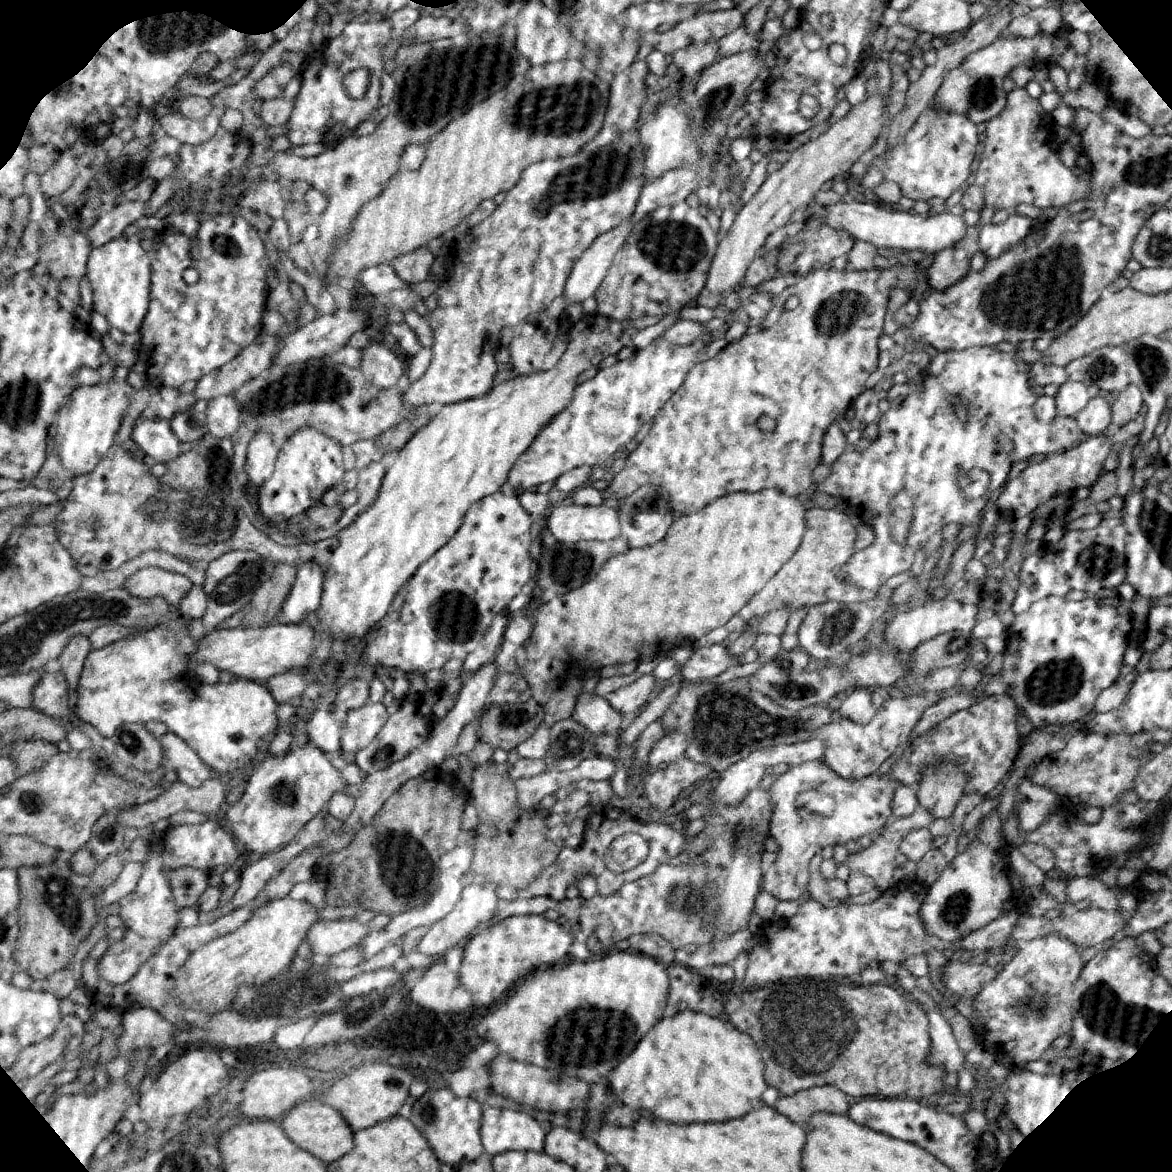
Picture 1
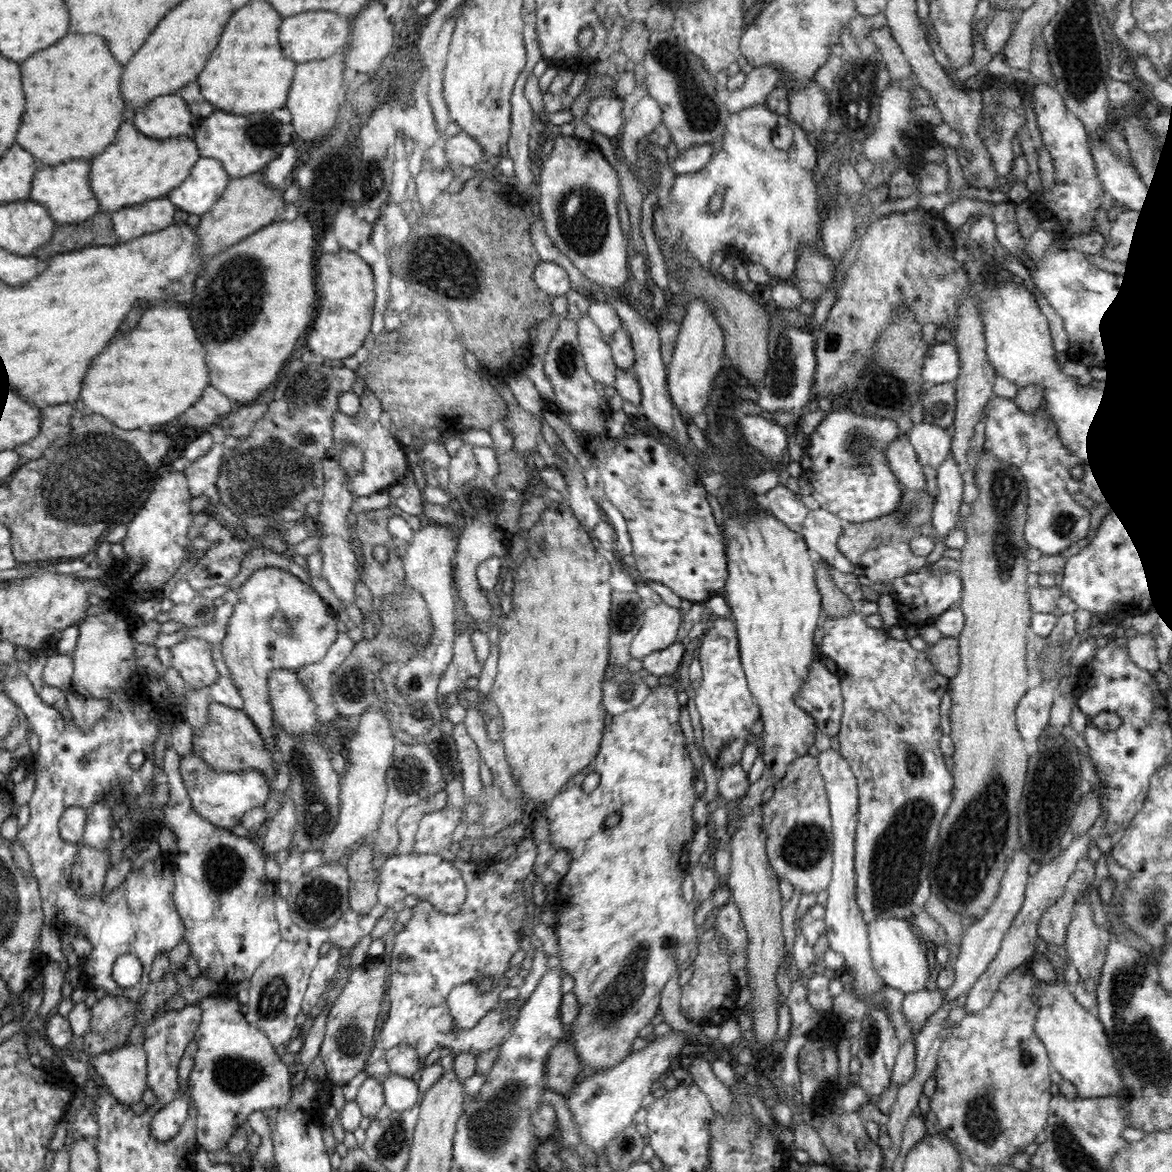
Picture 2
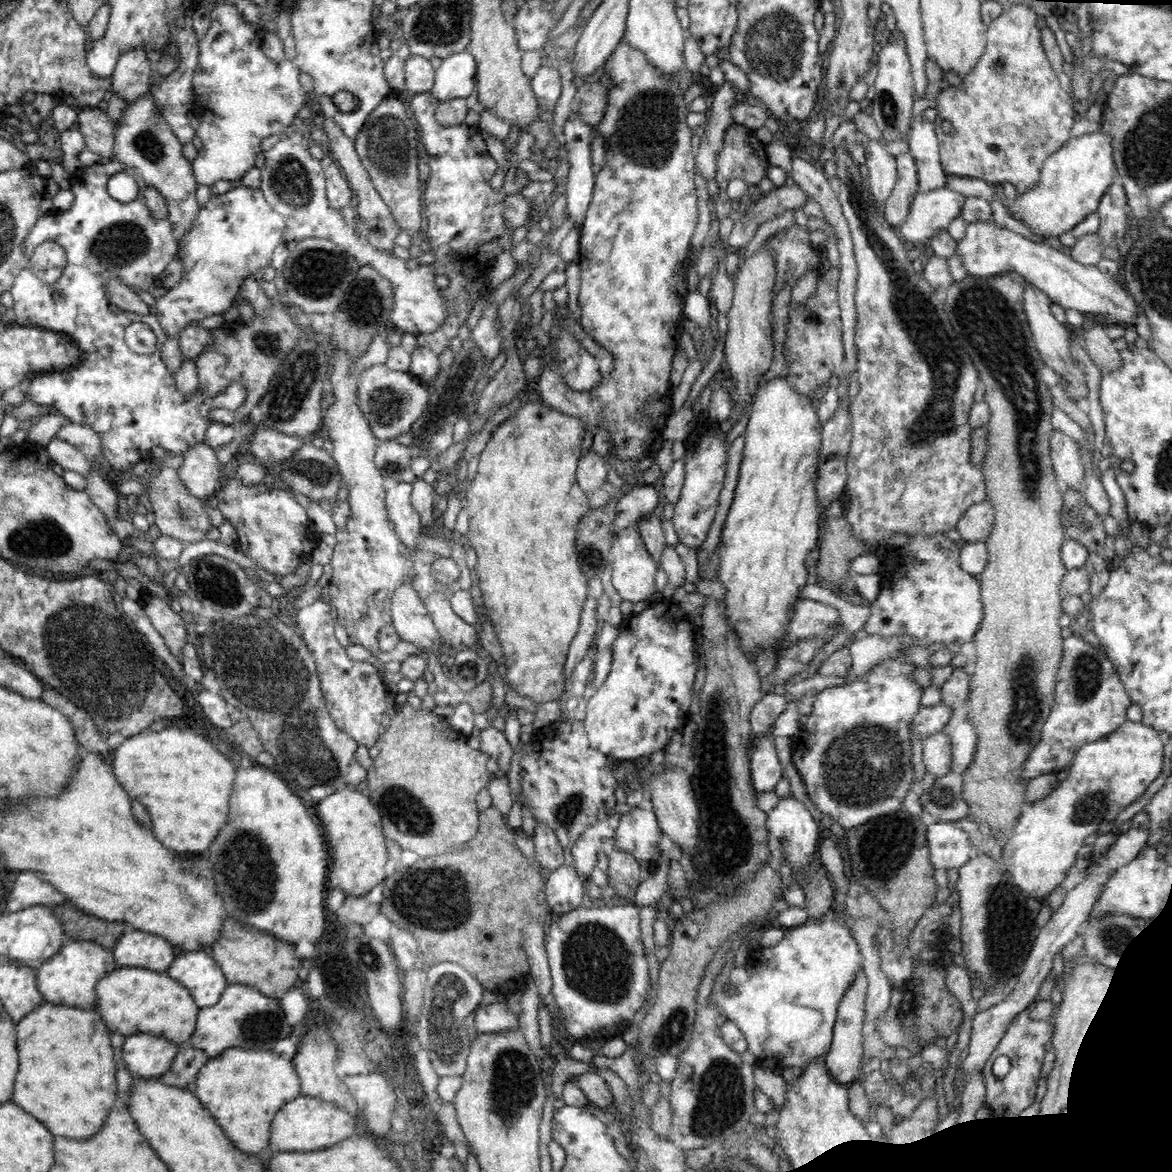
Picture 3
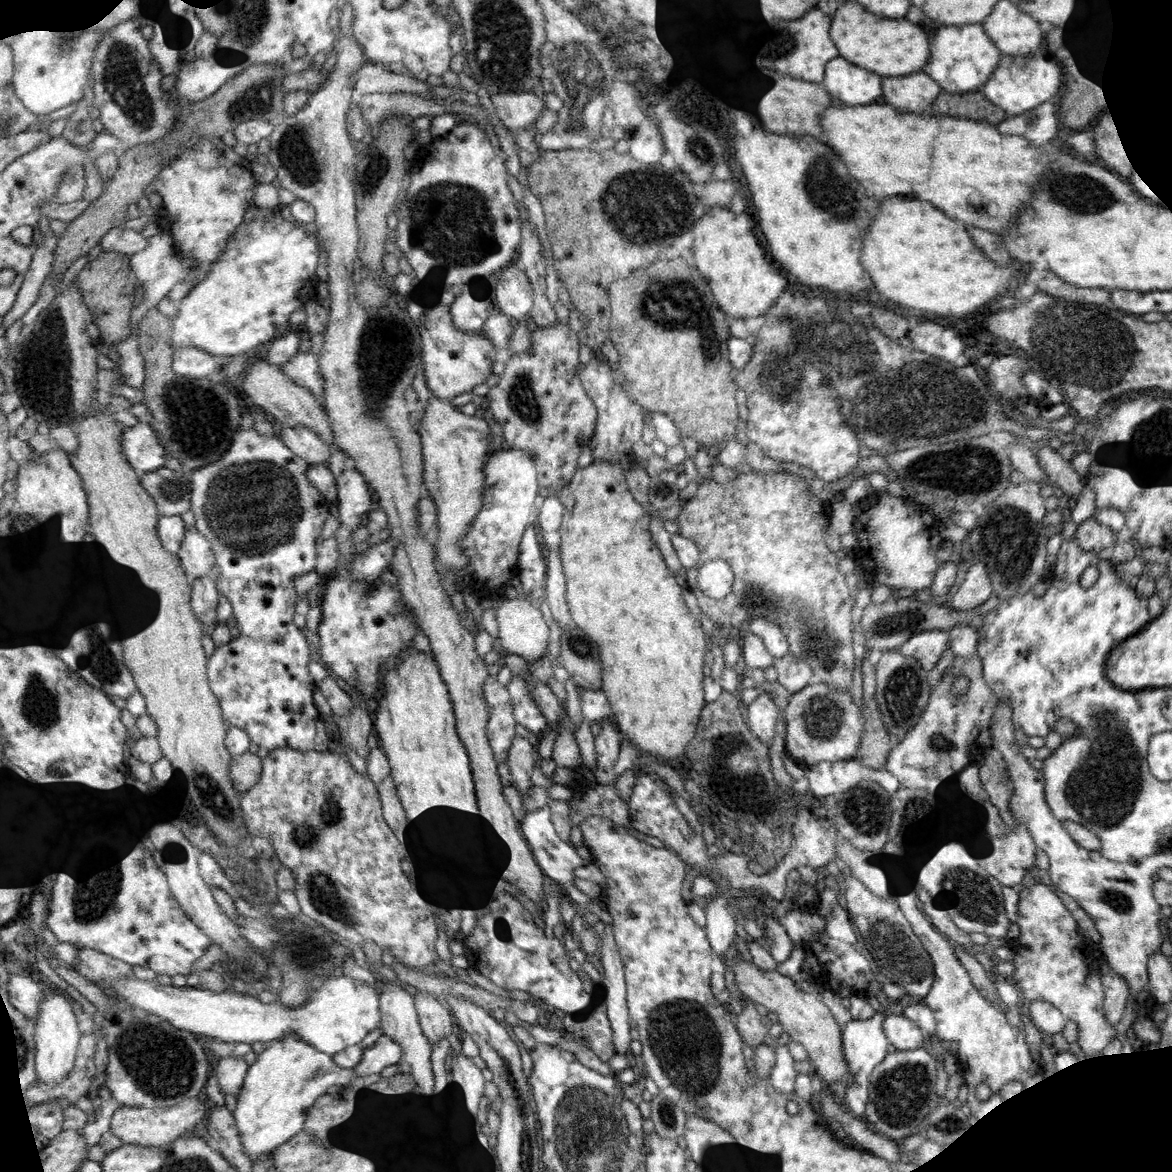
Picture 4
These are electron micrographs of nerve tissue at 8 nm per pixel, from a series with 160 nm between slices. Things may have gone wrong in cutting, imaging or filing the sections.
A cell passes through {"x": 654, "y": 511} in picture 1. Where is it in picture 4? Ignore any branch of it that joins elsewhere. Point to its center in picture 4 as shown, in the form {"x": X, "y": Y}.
{"x": 607, "y": 745}

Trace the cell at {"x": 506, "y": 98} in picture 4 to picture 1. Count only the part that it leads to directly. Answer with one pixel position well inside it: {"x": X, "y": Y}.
{"x": 326, "y": 938}

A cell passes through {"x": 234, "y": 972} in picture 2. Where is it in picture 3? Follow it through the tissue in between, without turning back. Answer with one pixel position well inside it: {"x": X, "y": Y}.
{"x": 232, "y": 237}

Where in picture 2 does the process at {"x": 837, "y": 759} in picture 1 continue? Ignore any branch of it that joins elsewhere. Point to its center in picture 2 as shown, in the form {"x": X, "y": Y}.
{"x": 293, "y": 708}

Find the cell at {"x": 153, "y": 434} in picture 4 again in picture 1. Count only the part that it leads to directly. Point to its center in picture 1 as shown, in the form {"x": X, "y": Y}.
{"x": 158, "y": 439}

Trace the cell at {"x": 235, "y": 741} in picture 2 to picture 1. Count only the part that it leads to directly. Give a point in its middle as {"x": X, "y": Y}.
{"x": 940, "y": 790}

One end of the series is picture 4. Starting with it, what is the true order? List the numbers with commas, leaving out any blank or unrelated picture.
4, 3, 2, 1

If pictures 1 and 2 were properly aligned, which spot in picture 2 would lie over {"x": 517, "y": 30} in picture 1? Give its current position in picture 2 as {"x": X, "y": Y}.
{"x": 1047, "y": 889}

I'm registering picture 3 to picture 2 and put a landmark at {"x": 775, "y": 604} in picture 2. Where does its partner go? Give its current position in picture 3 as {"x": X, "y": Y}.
{"x": 760, "y": 589}

